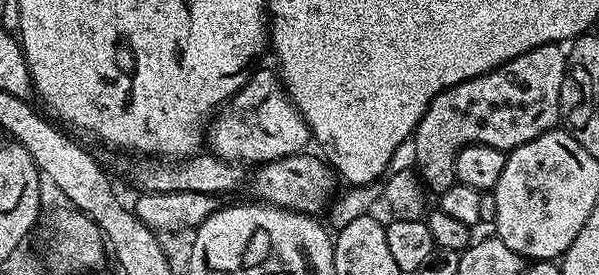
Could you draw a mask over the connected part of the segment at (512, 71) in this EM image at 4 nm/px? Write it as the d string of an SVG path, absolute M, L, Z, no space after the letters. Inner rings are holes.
M561 45L537 46L508 60L504 65L497 66L495 70L472 80L464 80L437 94L428 104L412 135L416 144L416 170L425 183L425 189L439 195L454 186L456 156L466 146L488 144L492 148L509 152L520 144L528 144L528 140L536 140L536 136L555 129L562 113L560 88L564 84L567 57L567 51Z

